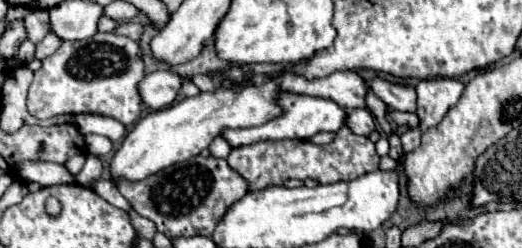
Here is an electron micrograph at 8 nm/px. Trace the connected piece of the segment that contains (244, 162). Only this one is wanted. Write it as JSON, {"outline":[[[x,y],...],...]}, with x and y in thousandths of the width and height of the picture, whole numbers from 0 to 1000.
{"outline":[[[661,504],[646,528],[646,552],[630,585],[603,585],[577,560],[542,569],[496,569],[481,585],[454,593],[439,617],[439,673],[454,690],[469,730],[477,770],[496,770],[515,746],[542,746],[550,722],[600,722],[607,738],[646,738],[672,730],[707,690],[726,681],[726,625],[707,552],[688,552],[672,536]]]}

